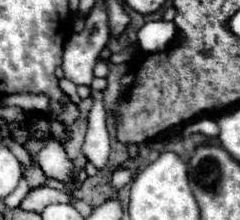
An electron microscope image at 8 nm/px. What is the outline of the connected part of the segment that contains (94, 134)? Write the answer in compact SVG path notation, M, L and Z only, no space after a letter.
M92 89L92 95L94 95L94 105L88 115L88 133L86 133L86 139L82 145L82 153L90 163L94 163L98 169L102 169L108 163L110 133L106 127L106 111L104 111L104 103L102 103L102 93Z

